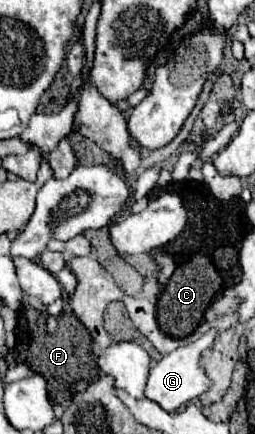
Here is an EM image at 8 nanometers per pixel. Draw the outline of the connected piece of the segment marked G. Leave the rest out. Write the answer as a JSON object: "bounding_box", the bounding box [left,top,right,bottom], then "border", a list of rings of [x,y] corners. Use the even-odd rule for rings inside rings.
{"bounding_box":[146,330,214,412],"border":[[[210,330],[208,334],[204,334],[200,340],[184,346],[184,348],[176,348],[174,352],[162,356],[160,362],[156,362],[150,368],[150,376],[148,376],[148,384],[146,384],[146,398],[156,402],[160,408],[164,408],[166,412],[176,412],[180,406],[188,404],[190,400],[198,398],[202,392],[206,392],[210,388],[210,380],[206,378],[206,374],[200,370],[200,352],[206,350],[212,342],[214,342],[214,330]]]}

